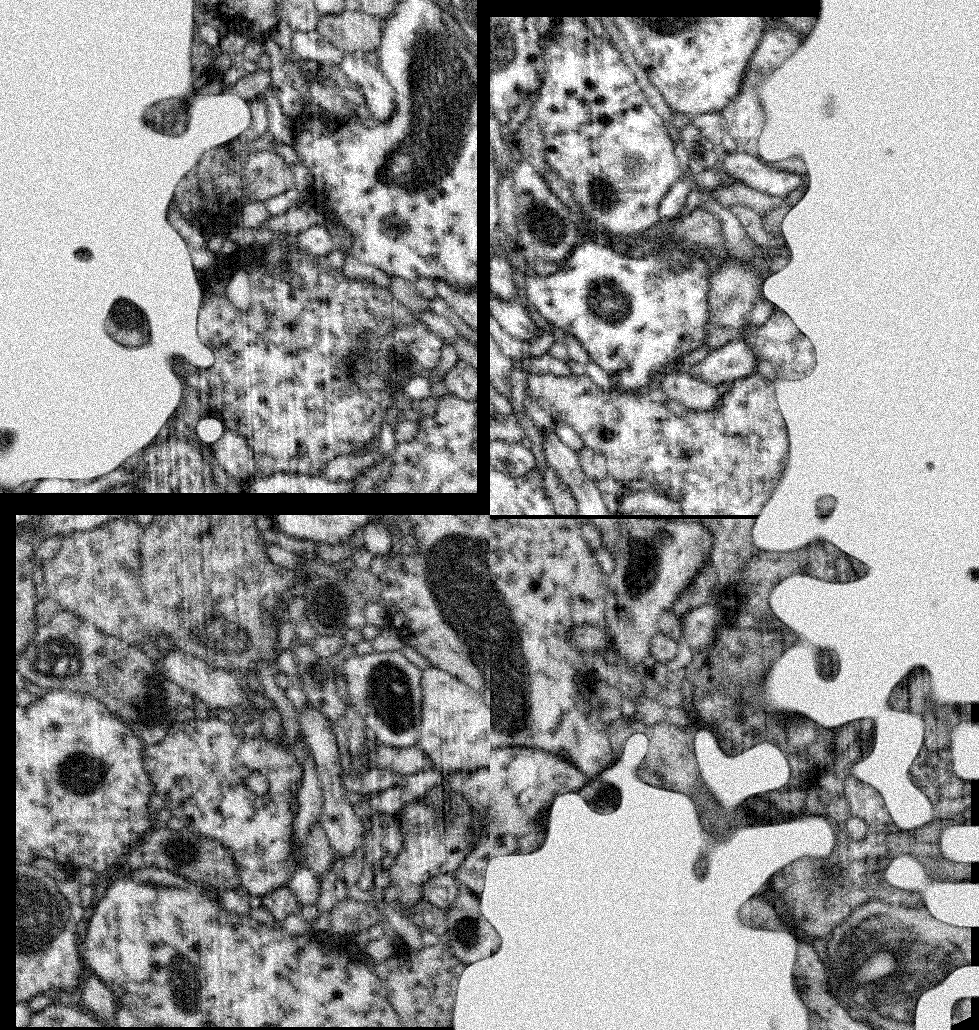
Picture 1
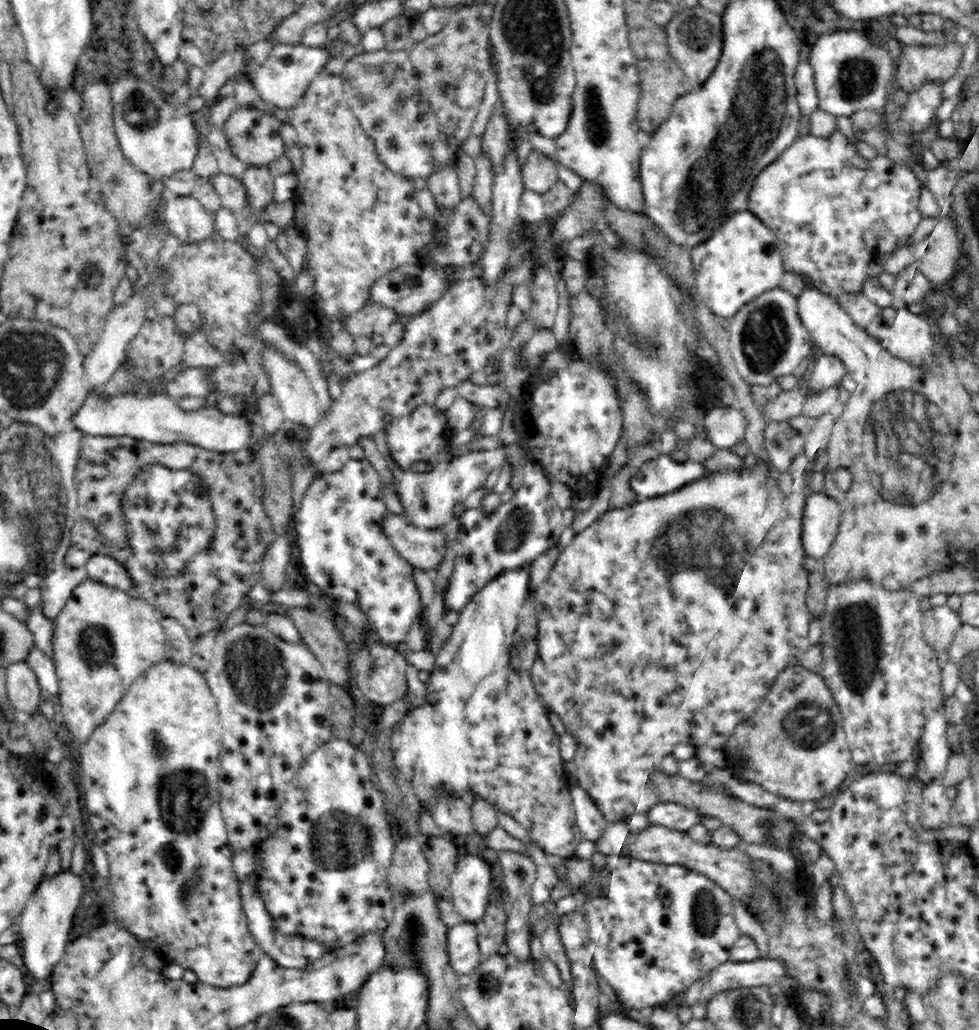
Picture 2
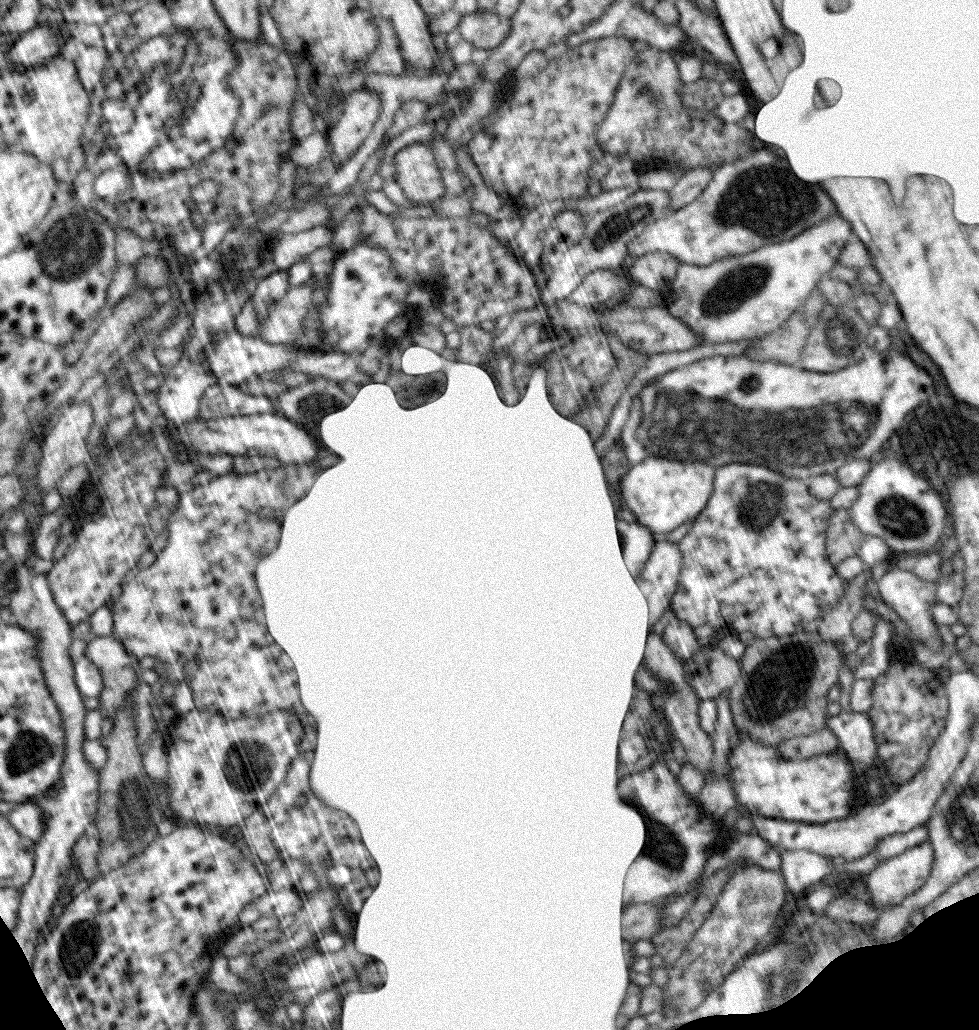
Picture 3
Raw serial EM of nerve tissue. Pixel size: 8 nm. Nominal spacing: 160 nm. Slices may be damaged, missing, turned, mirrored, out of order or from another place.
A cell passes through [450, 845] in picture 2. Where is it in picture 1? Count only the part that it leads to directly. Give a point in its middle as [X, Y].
[355, 31]

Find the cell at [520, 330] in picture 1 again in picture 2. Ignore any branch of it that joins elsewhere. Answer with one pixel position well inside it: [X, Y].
[424, 548]

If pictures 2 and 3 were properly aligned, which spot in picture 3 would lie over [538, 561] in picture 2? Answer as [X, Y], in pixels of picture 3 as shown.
[302, 452]

